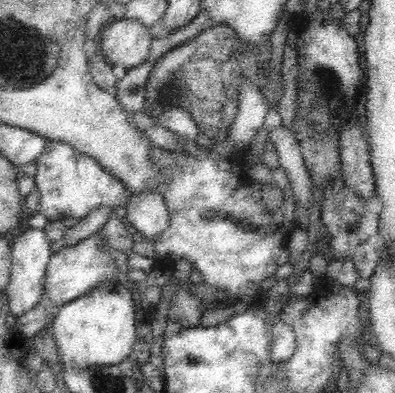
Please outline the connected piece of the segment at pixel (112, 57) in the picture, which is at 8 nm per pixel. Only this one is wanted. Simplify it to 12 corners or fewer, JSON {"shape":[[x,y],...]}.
{"shape":[[125,17],[100,32],[98,50],[119,72],[147,59],[152,36]]}

